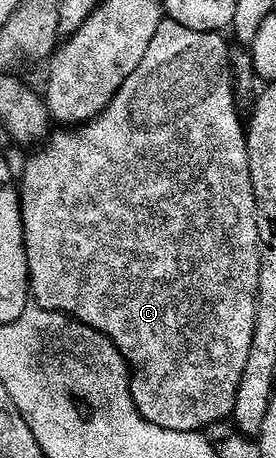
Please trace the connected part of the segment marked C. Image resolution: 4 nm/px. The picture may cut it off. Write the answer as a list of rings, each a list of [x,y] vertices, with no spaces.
[[[170,19],[164,20],[159,26],[153,39],[149,43],[149,49],[145,51],[145,57],[125,79],[125,83],[115,92],[115,97],[98,113],[88,121],[86,125],[78,127],[67,127],[63,133],[52,132],[48,136],[42,147],[36,148],[35,153],[27,161],[27,166],[23,169],[23,181],[21,177],[21,204],[23,207],[23,230],[25,231],[25,243],[27,244],[27,262],[29,263],[29,293],[34,304],[41,309],[51,309],[54,313],[66,313],[68,317],[74,317],[83,325],[88,325],[96,329],[98,333],[103,333],[119,349],[119,354],[127,361],[130,369],[129,386],[131,388],[131,399],[139,414],[149,423],[157,427],[165,427],[169,431],[185,431],[194,433],[196,431],[207,431],[210,425],[215,425],[218,421],[223,421],[232,416],[235,406],[236,389],[240,383],[240,377],[245,369],[245,363],[249,361],[249,351],[252,347],[252,337],[255,334],[255,307],[257,304],[257,294],[259,291],[259,234],[255,228],[255,192],[251,186],[251,169],[249,167],[249,155],[247,154],[247,138],[245,136],[245,125],[239,122],[239,113],[235,110],[235,97],[231,94],[233,77],[229,72],[229,45],[222,41],[219,33],[202,33],[181,27]]]

